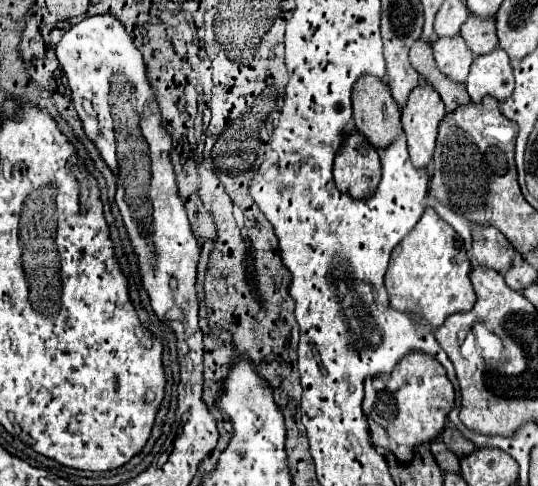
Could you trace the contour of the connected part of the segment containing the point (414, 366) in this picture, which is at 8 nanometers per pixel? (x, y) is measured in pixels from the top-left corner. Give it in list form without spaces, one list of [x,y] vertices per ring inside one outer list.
[[[410,351],[392,373],[368,377],[364,381],[362,409],[370,425],[370,435],[380,453],[392,451],[398,461],[408,463],[420,443],[436,439],[446,423],[446,415],[454,407],[454,389],[444,367],[430,355]]]

